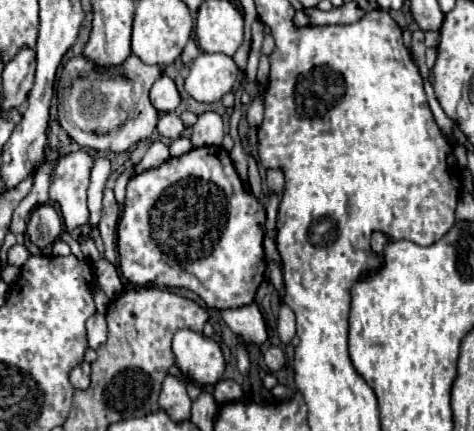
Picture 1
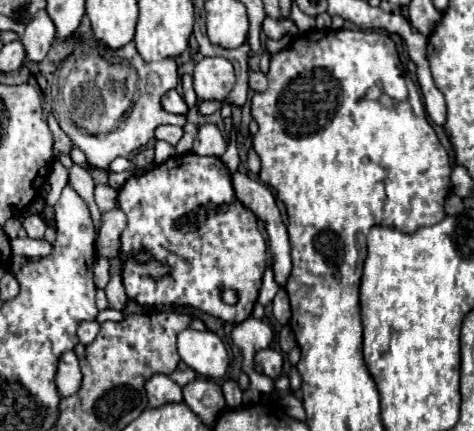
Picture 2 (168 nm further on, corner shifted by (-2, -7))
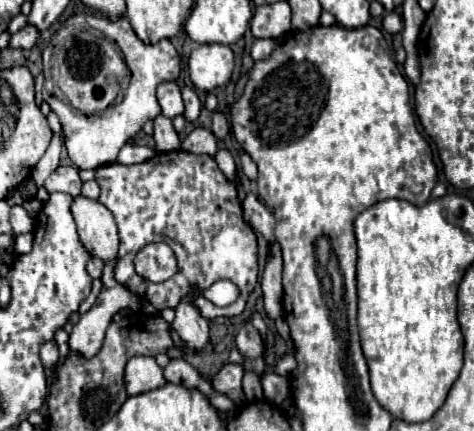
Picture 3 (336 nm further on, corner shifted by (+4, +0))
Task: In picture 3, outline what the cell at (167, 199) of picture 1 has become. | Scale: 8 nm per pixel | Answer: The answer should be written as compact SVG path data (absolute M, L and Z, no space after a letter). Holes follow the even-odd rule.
M174 150L174 152L158 152L152 160L142 162L142 164L132 164L132 166L122 166L122 164L106 164L96 170L96 182L100 184L100 202L114 214L116 224L118 224L118 234L120 234L120 250L118 250L118 264L114 270L114 278L126 286L130 292L138 294L140 298L148 300L154 308L176 308L184 296L188 296L192 290L206 290L212 282L216 280L232 280L240 288L240 298L226 306L218 308L214 304L208 304L208 300L198 294L194 298L194 304L198 304L198 310L202 312L204 318L212 320L216 316L238 316L244 312L246 302L250 292L258 284L258 248L256 248L256 234L252 226L242 218L242 204L238 200L236 184L230 182L222 170L216 166L212 156L202 156L202 154L192 154L184 150ZM150 242L166 242L178 260L178 272L160 282L148 282L142 280L134 272L134 256L138 254L140 248L144 248Z

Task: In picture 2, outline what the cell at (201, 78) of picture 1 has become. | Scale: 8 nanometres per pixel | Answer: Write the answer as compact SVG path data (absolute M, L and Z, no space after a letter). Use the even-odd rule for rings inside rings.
M204 57L194 67L194 91L202 101L224 101L234 83L234 67L224 57Z

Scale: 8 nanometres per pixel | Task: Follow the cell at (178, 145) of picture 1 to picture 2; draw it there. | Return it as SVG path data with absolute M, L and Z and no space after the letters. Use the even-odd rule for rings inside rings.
M156 141L156 157L154 157L154 163L160 165L160 163L164 163L168 157L172 157L174 153L176 153L176 149L174 149L170 143Z

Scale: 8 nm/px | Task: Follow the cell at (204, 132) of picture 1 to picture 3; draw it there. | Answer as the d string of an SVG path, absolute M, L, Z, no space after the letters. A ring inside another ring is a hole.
M194 128L184 140L182 140L182 150L192 152L192 154L208 154L214 156L218 146L216 138L208 128Z

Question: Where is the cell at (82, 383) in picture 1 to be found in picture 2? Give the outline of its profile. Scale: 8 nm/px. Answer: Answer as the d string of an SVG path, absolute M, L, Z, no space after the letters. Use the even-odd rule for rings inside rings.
M74 351L62 353L58 361L58 369L56 369L56 379L54 379L58 393L62 397L74 395L80 389L80 381L82 381L82 373L80 373L78 357L74 355Z

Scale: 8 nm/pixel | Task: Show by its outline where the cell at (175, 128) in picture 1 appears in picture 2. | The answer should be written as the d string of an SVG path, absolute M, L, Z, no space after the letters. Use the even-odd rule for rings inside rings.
M160 125L156 129L156 139L162 139L162 141L168 141L170 145L176 145L182 137L182 127L176 127L176 125Z

